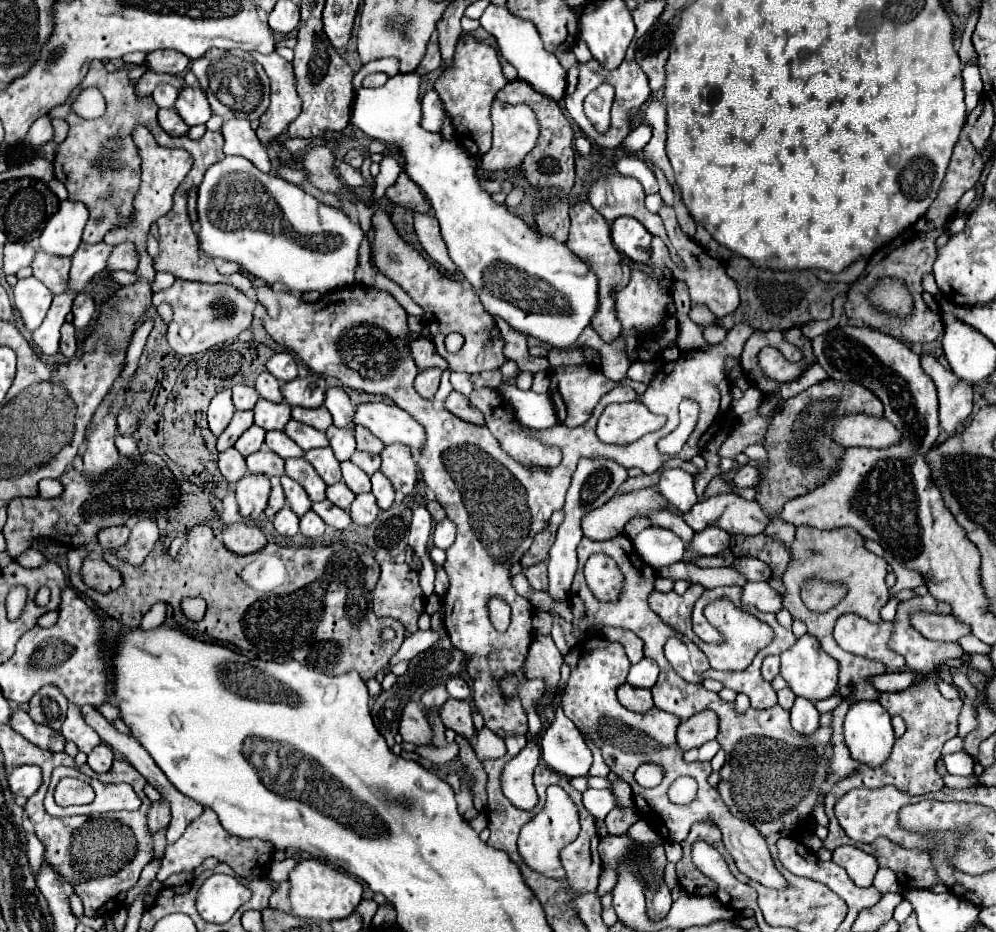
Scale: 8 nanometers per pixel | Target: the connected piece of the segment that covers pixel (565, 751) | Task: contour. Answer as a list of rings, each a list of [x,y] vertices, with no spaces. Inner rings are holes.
[[[560,706],[554,720],[542,734],[540,748],[546,766],[556,774],[568,778],[588,776],[592,766],[592,752],[580,730],[568,720]]]

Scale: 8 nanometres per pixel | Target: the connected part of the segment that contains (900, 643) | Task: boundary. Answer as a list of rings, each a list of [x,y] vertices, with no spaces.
[[[930,594],[926,596],[918,596],[918,598],[912,598],[912,600],[906,600],[898,606],[898,614],[894,618],[896,622],[896,630],[894,630],[894,636],[890,640],[890,648],[898,654],[904,656],[906,664],[916,672],[916,674],[924,674],[924,676],[932,676],[936,674],[938,670],[944,670],[946,668],[946,660],[948,658],[960,658],[964,654],[964,650],[960,648],[960,644],[948,644],[948,642],[932,642],[932,640],[926,640],[920,632],[916,632],[912,626],[910,626],[910,620],[908,620],[908,614],[912,610],[924,610],[924,612],[942,612],[942,614],[948,614],[952,612],[950,610],[950,604],[946,602],[940,602],[940,600],[934,600]]]

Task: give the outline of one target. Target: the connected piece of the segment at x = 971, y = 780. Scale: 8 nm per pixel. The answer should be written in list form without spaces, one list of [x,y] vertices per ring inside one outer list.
[[[946,774],[944,776],[944,784],[950,786],[950,788],[966,788],[966,786],[972,786],[972,784],[978,784],[978,778],[976,776],[968,776],[968,778],[962,778],[962,776],[952,776],[952,774]]]

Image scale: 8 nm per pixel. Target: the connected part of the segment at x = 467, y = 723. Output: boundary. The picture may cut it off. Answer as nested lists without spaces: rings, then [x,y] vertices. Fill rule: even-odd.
[[[446,700],[446,704],[440,708],[440,720],[446,728],[454,730],[456,734],[462,734],[464,738],[472,738],[474,724],[472,724],[472,708],[464,700]]]

